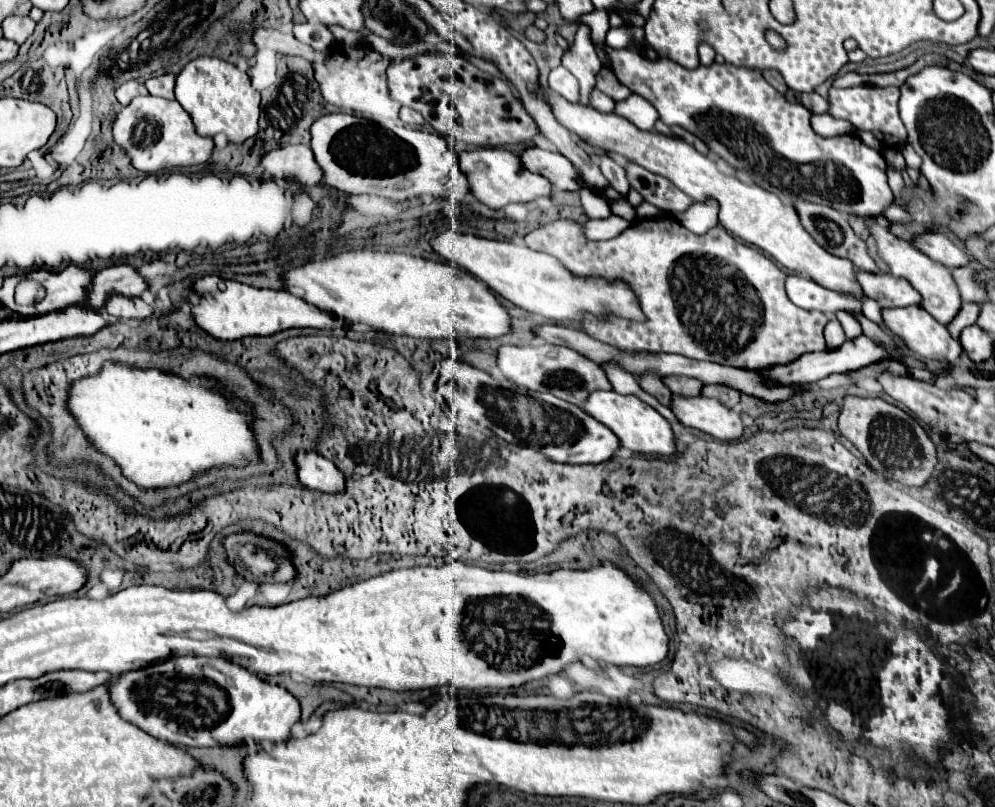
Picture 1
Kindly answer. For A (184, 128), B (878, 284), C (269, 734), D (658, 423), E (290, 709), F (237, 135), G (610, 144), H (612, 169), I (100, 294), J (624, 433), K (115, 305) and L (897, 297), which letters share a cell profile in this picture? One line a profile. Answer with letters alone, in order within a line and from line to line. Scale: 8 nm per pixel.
A
B L
C E
D J
F
G
H
I
K

